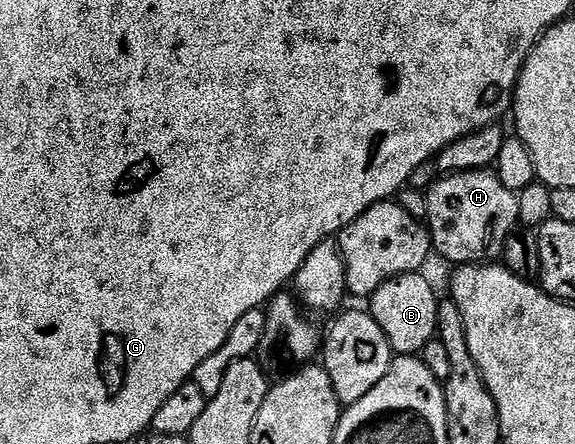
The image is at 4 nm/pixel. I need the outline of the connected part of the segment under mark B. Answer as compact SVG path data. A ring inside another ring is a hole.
M423 272L407 273L401 277L392 277L370 299L372 318L382 327L382 335L390 343L393 354L423 354L426 343L430 343L438 333L436 327L436 306L438 296L432 290L430 282Z

